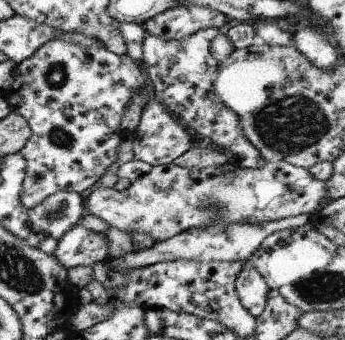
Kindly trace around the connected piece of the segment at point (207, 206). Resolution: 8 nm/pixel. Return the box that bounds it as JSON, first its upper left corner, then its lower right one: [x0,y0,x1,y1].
[85,160,326,241]

